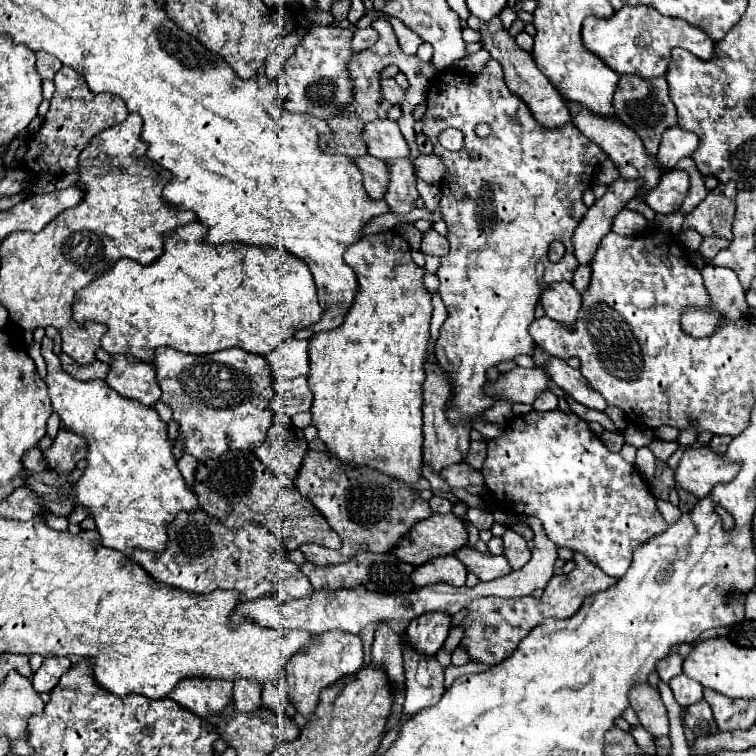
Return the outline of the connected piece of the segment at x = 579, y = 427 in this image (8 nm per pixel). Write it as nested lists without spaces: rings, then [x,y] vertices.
[[[533,410],[513,418],[499,438],[487,442],[487,458],[481,472],[501,508],[537,516],[553,544],[581,552],[613,578],[621,578],[627,572],[633,550],[639,544],[667,530],[667,522],[655,506],[655,496],[651,494],[649,484],[639,476],[637,468],[627,464],[621,454],[609,452],[587,428],[587,422],[575,414],[565,414],[561,410],[541,414]]]

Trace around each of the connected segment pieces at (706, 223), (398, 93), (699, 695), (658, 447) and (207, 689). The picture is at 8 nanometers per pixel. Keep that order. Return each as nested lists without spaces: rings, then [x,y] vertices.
[[[735,182],[719,184],[691,214],[685,216],[683,228],[695,228],[701,236],[717,236],[731,240],[735,194],[737,194]]]
[[[393,78],[381,80],[381,90],[383,90],[383,96],[385,96],[391,104],[401,106],[401,102],[403,102],[403,98],[405,98],[405,90],[399,88],[399,84],[397,84]]]
[[[679,674],[675,676],[671,682],[669,682],[673,694],[675,694],[675,700],[687,708],[699,700],[703,700],[703,686],[697,682],[697,680],[691,680],[689,676],[685,674]]]
[[[653,440],[653,442],[649,444],[649,450],[655,454],[655,458],[657,458],[657,460],[663,460],[663,462],[667,462],[667,458],[669,458],[677,448],[679,448],[679,444],[677,444],[677,442]]]
[[[187,678],[171,694],[177,704],[191,710],[199,718],[209,714],[221,714],[233,700],[233,682],[209,680],[209,678]]]

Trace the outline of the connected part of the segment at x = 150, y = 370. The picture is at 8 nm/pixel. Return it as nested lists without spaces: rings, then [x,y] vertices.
[[[129,354],[113,356],[111,370],[105,382],[113,386],[113,390],[117,390],[121,396],[137,400],[143,406],[153,406],[161,398],[161,388],[155,378],[155,366]]]

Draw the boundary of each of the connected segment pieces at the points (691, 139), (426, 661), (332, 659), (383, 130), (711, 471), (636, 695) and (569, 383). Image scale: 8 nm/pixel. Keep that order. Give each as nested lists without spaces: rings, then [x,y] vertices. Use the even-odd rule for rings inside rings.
[[[673,126],[673,128],[665,130],[665,134],[661,138],[661,146],[659,146],[659,152],[657,152],[657,160],[665,168],[673,170],[675,164],[681,158],[691,156],[693,150],[697,150],[697,146],[699,146],[699,138],[693,132],[685,132],[679,126]]]
[[[403,650],[405,660],[405,704],[403,714],[413,716],[421,708],[435,706],[445,688],[443,688],[443,668],[437,658],[421,658],[413,650]]]
[[[329,632],[329,634],[321,634],[315,636],[315,646],[301,650],[289,664],[287,664],[287,696],[291,700],[291,704],[295,706],[295,710],[307,720],[307,722],[315,722],[317,714],[317,702],[319,702],[319,694],[329,688],[331,684],[335,684],[337,680],[357,674],[363,666],[363,648],[361,648],[361,638],[353,636],[353,634],[345,634],[345,632]]]
[[[375,120],[365,124],[365,142],[368,153],[383,162],[409,158],[409,146],[393,120]]]
[[[707,446],[687,448],[681,462],[673,470],[675,484],[685,492],[703,498],[719,482],[731,482],[737,476],[737,464],[725,462]]]
[[[637,684],[629,692],[631,708],[637,712],[637,718],[641,726],[653,736],[653,738],[669,738],[669,718],[665,704],[655,688],[649,684]]]
[[[549,356],[547,362],[545,362],[545,370],[553,378],[553,382],[559,388],[563,388],[579,404],[583,404],[587,408],[595,408],[595,410],[605,410],[607,408],[607,402],[601,398],[601,394],[591,390],[587,380],[583,378],[583,374],[577,368],[571,368],[567,364],[567,360]]]

